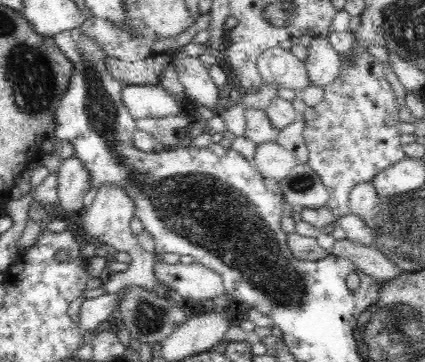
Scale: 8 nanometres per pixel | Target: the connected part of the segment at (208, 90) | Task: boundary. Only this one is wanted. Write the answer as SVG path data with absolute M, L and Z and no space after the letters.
M181 48L180 51L176 51L171 64L178 74L179 83L184 85L188 100L199 102L202 106L216 111L217 114L224 109L222 103L225 100L219 97L218 87L199 58L190 57Z

